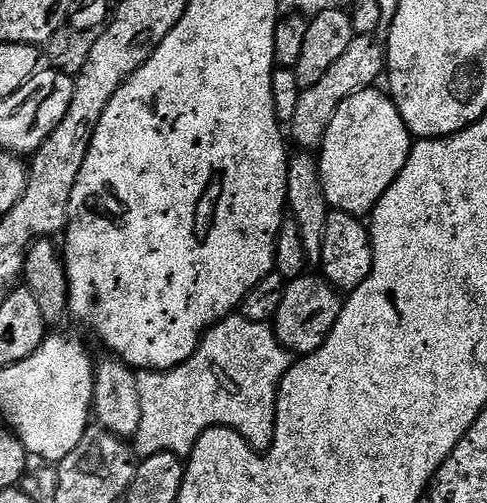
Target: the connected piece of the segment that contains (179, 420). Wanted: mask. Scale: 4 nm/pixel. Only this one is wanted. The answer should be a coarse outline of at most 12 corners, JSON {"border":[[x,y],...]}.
{"border":[[240,313],[187,361],[138,374],[141,459],[209,427],[262,453],[295,362]]}

